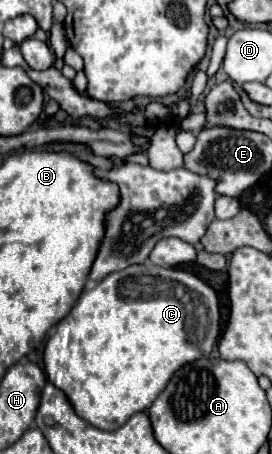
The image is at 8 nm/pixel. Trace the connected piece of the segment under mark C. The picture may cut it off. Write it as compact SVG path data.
M135 264L109 274L77 300L47 340L43 364L47 380L65 392L77 416L99 430L117 430L129 416L153 404L175 370L187 362L209 356L220 335L220 307L211 286L183 270Z

